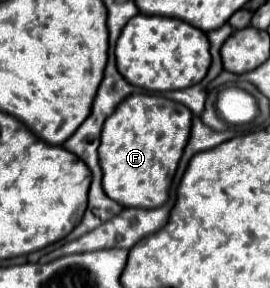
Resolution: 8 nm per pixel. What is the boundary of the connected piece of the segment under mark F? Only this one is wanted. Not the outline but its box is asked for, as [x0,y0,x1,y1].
[99,93,193,207]

